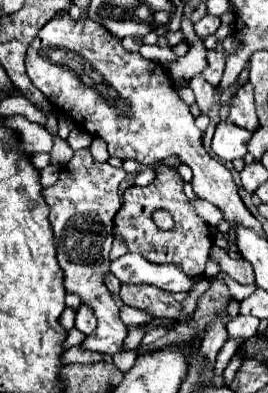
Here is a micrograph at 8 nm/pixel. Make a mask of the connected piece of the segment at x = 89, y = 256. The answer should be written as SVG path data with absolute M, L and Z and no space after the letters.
M78 149L74 151L74 157L60 169L56 185L42 191L42 197L50 207L48 219L56 237L56 259L64 271L64 287L68 293L76 293L84 305L92 307L98 319L98 327L84 339L82 349L110 355L122 351L122 343L128 335L126 325L118 317L120 309L104 285L104 277L110 273L108 253L114 241L112 219L120 209L118 185L124 177L124 169L98 163L90 149Z

